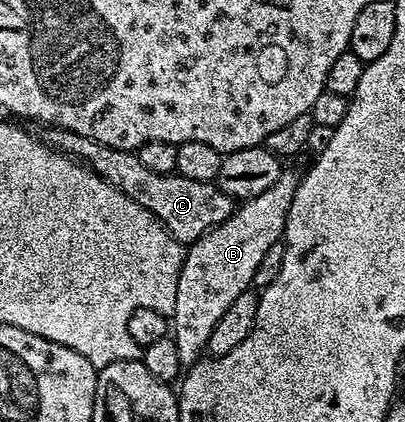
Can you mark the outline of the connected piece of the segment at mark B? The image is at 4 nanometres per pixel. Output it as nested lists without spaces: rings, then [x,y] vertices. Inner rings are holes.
[[[283,170],[272,189],[264,189],[264,193],[260,193],[260,197],[255,199],[239,202],[228,221],[216,225],[185,248],[182,268],[176,281],[176,309],[172,316],[172,337],[176,341],[176,350],[183,368],[189,369],[203,358],[210,346],[212,329],[216,329],[216,321],[220,321],[222,314],[228,310],[228,305],[232,305],[232,301],[236,301],[240,293],[251,290],[256,269],[260,269],[260,261],[264,261],[268,249],[272,249],[272,245],[279,243],[285,236],[288,209],[292,209],[292,197],[296,197],[299,182],[299,172]]]

